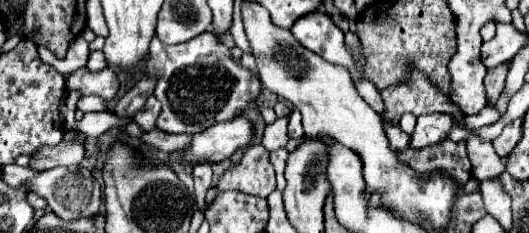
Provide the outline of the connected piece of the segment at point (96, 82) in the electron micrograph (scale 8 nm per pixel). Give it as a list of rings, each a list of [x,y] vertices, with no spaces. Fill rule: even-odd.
[[[83,67],[67,77],[67,89],[77,89],[81,95],[99,95],[105,101],[111,101],[119,91],[119,79],[111,69],[91,73]]]

